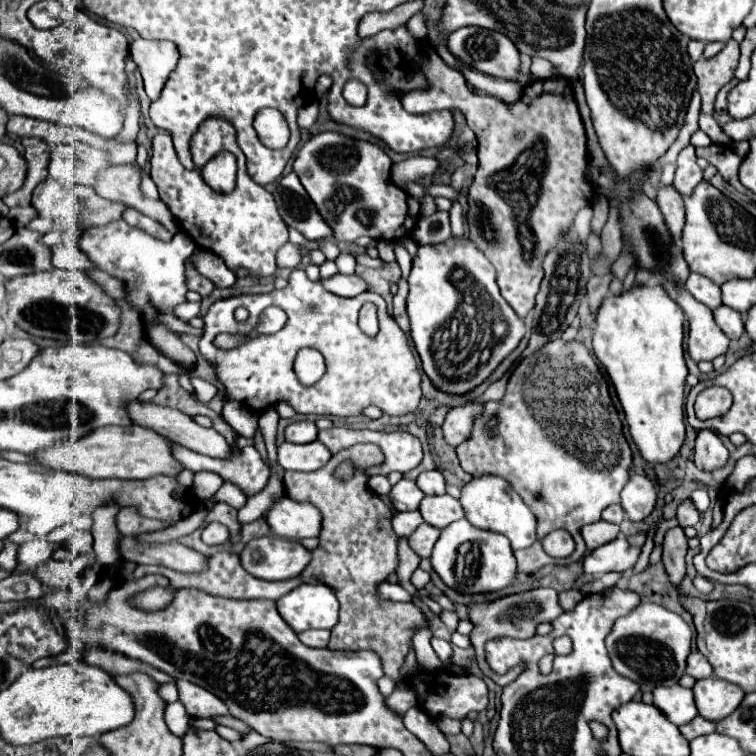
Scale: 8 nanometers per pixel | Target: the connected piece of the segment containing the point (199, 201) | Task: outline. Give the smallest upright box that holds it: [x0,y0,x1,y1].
[150,121,288,277]

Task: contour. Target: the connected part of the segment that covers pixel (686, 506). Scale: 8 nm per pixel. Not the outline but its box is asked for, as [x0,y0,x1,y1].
[676,499,700,527]

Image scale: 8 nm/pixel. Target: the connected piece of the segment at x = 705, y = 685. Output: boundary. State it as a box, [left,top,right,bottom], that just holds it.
[692,677,746,721]

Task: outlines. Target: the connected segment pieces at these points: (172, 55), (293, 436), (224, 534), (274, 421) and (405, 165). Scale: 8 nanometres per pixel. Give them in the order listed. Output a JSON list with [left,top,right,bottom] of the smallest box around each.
[[130,39,178,101],[286,421,318,443],[202,523,230,545],[258,407,278,461],[392,155,438,189]]

